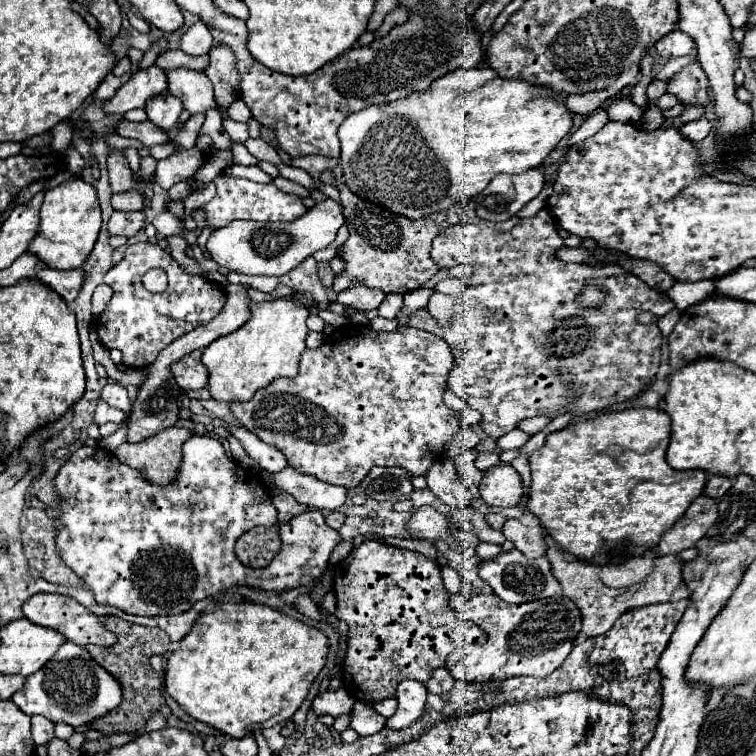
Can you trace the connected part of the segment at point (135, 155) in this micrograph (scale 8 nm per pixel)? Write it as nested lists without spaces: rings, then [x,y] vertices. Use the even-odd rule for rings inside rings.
[[[125,147],[125,149],[123,149],[123,155],[125,155],[125,159],[127,159],[127,163],[129,163],[131,171],[135,173],[135,179],[139,179],[139,175],[137,175],[139,161],[141,161],[141,157],[139,157],[139,151],[137,151],[135,147]]]

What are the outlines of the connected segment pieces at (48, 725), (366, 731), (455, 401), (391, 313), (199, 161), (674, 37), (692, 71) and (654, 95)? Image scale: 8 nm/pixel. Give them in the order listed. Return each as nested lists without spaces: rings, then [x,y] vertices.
[[[31,717],[31,735],[35,745],[45,745],[53,737],[53,723],[47,717]]]
[[[355,701],[353,705],[353,711],[351,711],[351,729],[355,729],[361,737],[369,737],[369,735],[375,735],[383,729],[383,721],[385,717],[379,715],[373,705],[369,703],[359,703]]]
[[[451,389],[445,391],[443,399],[445,399],[445,403],[447,403],[451,409],[457,409],[457,413],[461,413],[461,411],[465,409],[465,401],[463,401],[459,395],[455,395]]]
[[[389,293],[377,307],[377,313],[385,319],[395,319],[403,307],[403,293]]]
[[[197,147],[189,151],[183,149],[179,153],[173,153],[171,157],[161,159],[157,163],[155,183],[163,189],[171,189],[175,183],[193,177],[193,173],[196,173],[204,162],[207,162],[207,157]]]
[[[671,31],[667,37],[663,37],[663,39],[659,39],[655,43],[655,49],[665,59],[685,57],[695,49],[695,43],[683,31]]]
[[[695,61],[685,65],[679,73],[675,73],[667,81],[667,93],[673,93],[681,99],[683,105],[707,105],[709,103],[709,89],[707,89],[707,75],[703,73],[701,65]]]
[[[653,79],[653,83],[651,83],[651,85],[649,85],[649,89],[647,89],[647,101],[651,103],[651,101],[659,99],[663,93],[665,93],[665,81]]]

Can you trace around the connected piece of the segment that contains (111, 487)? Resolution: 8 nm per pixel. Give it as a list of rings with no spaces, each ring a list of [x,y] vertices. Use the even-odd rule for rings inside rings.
[[[193,435],[185,443],[177,477],[165,485],[147,481],[141,471],[119,463],[119,459],[103,447],[81,447],[71,453],[55,475],[55,493],[59,501],[59,515],[55,517],[59,557],[93,591],[95,601],[115,605],[133,615],[183,613],[191,609],[195,601],[225,591],[231,585],[249,585],[267,591],[287,591],[309,585],[323,575],[335,545],[341,541],[339,533],[325,523],[321,511],[305,511],[287,523],[279,523],[277,509],[263,485],[255,481],[249,471],[231,461],[217,439],[207,435]],[[257,525],[277,525],[281,537],[281,551],[263,569],[247,567],[235,555],[237,539]]]

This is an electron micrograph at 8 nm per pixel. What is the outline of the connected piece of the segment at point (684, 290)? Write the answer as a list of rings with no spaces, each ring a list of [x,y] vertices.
[[[675,283],[667,295],[671,297],[671,301],[675,303],[677,309],[687,309],[703,299],[707,299],[709,295],[715,293],[713,283]]]

